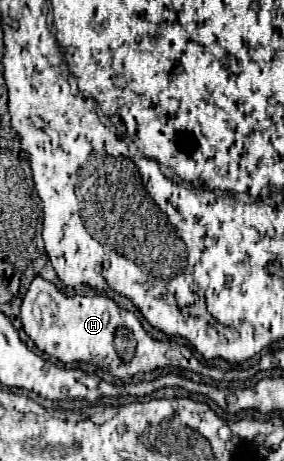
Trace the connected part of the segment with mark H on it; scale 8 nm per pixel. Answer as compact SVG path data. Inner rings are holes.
M34 277L24 293L20 305L20 319L26 335L36 343L36 347L62 363L94 363L112 375L124 379L140 371L154 371L158 367L182 367L202 371L202 363L194 357L188 347L180 347L176 341L156 341L140 325L138 317L122 307L118 307L106 295L64 295L54 283ZM116 339L116 349L114 349Z

